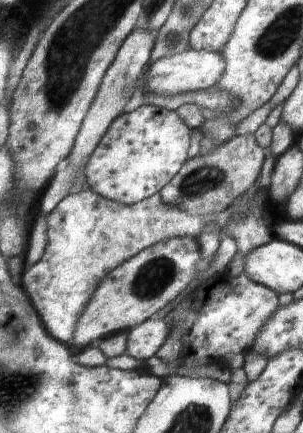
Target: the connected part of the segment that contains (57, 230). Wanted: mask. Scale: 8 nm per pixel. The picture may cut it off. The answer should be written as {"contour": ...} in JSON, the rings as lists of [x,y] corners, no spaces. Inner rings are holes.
{"contour":[[[93,188],[66,196],[49,215],[47,254],[22,274],[24,289],[34,300],[51,336],[71,345],[78,335],[79,322],[106,278],[153,244],[183,236],[197,239],[209,224],[217,223],[222,234],[229,234],[237,241],[238,260],[244,265],[245,256],[253,248],[269,244],[275,237],[274,231],[264,222],[266,206],[255,206],[249,214],[241,214],[241,210],[249,208],[255,192],[257,190],[253,188],[243,195],[228,215],[225,212],[208,216],[191,216],[168,205],[161,194],[151,195],[147,200],[132,205],[108,199]]]}

